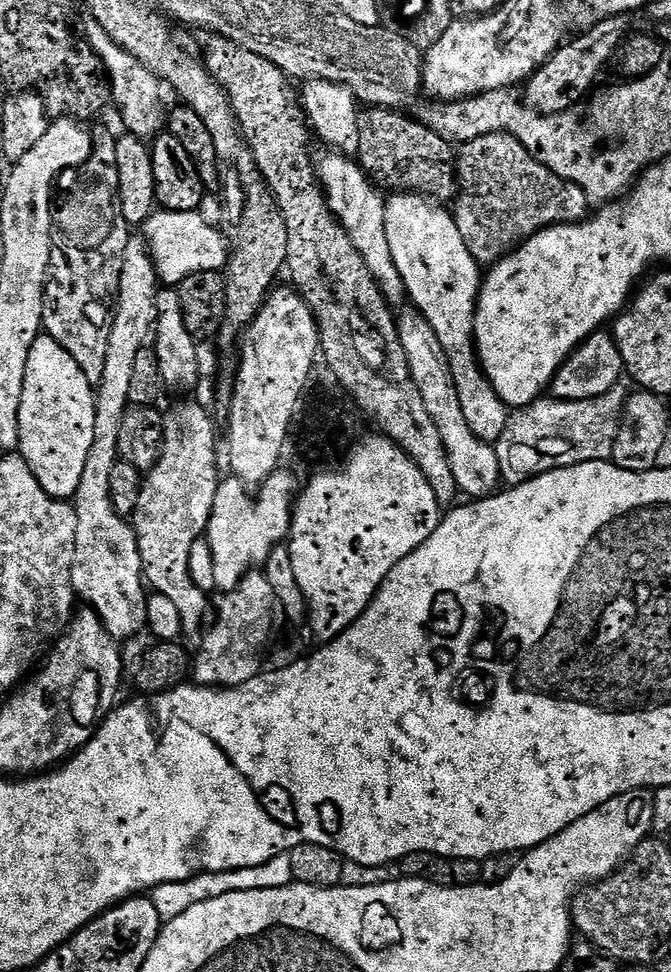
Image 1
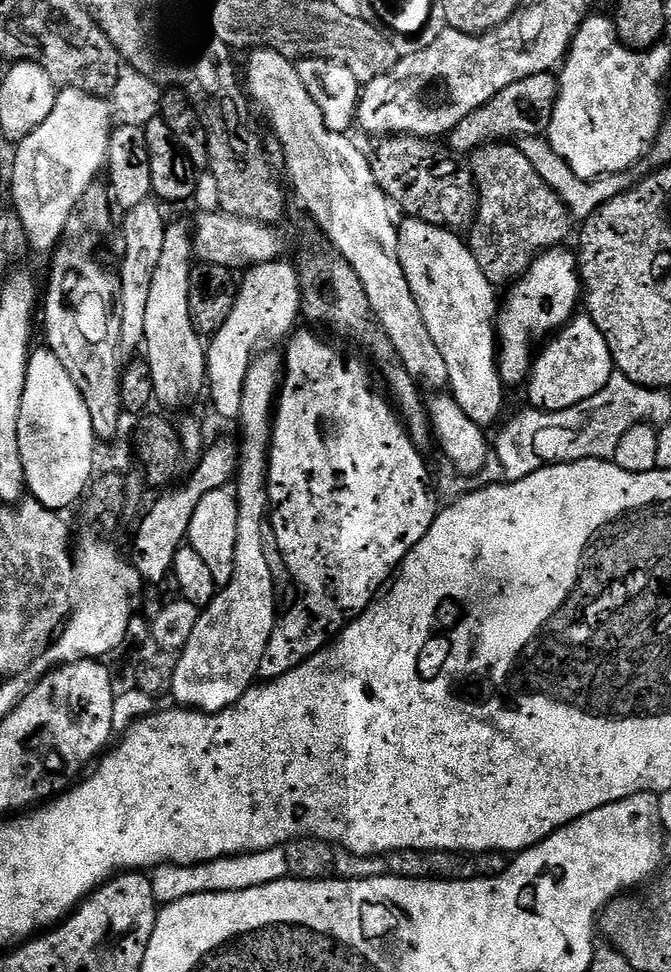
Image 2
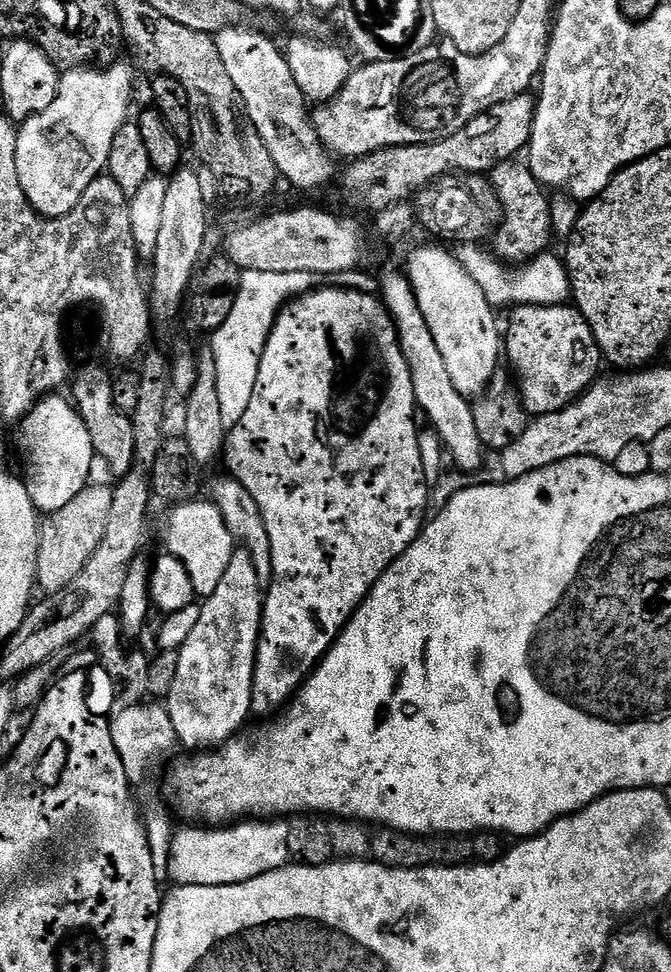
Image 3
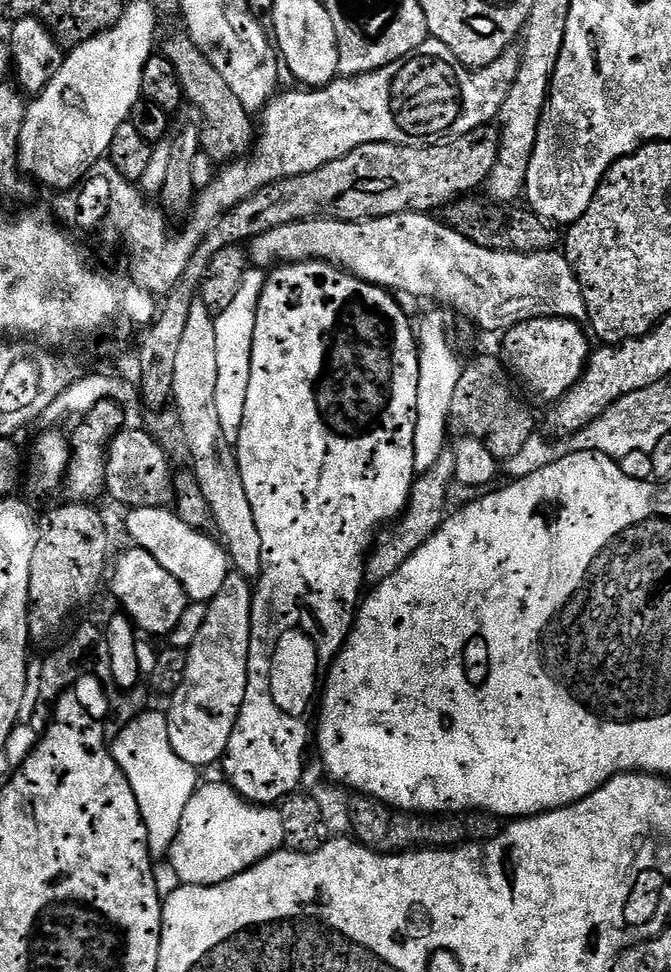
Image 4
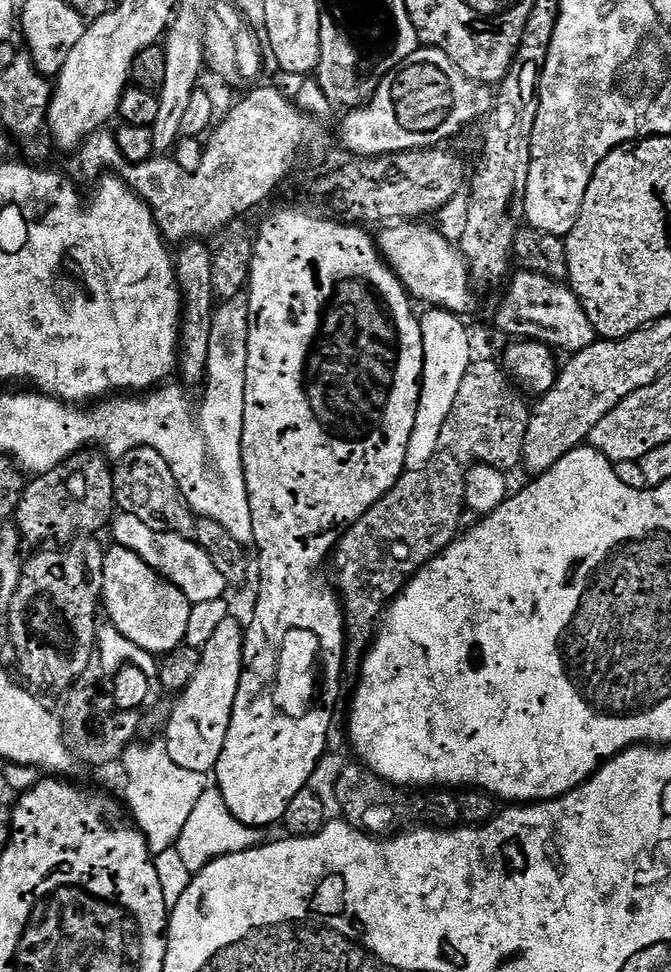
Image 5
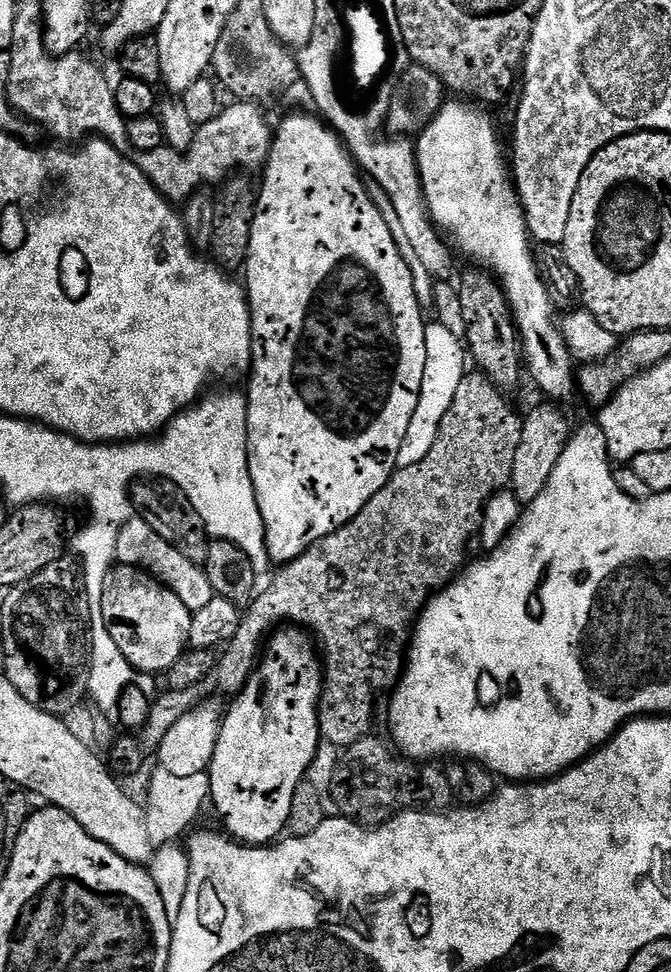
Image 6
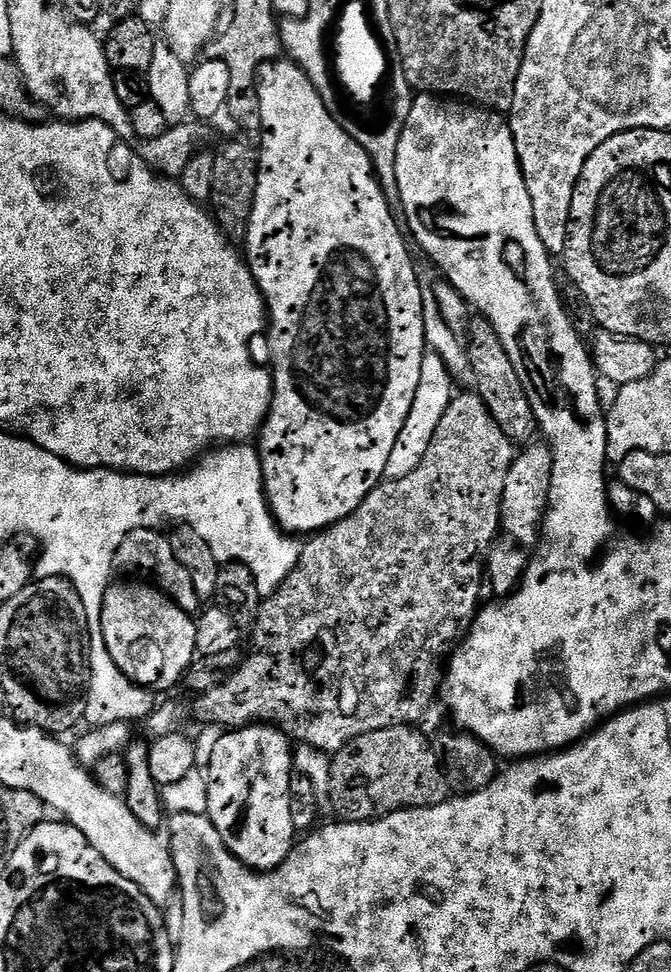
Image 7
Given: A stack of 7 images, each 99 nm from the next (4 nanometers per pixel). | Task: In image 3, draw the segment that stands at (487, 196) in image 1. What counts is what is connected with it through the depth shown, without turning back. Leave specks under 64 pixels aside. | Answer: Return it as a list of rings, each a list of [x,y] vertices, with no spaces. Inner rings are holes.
[[[515,159],[494,166],[490,179],[504,211],[504,223],[492,237],[490,248],[497,260],[519,266],[539,256],[549,247],[548,239],[553,239],[550,196],[544,185],[536,181],[527,163],[517,162]]]

